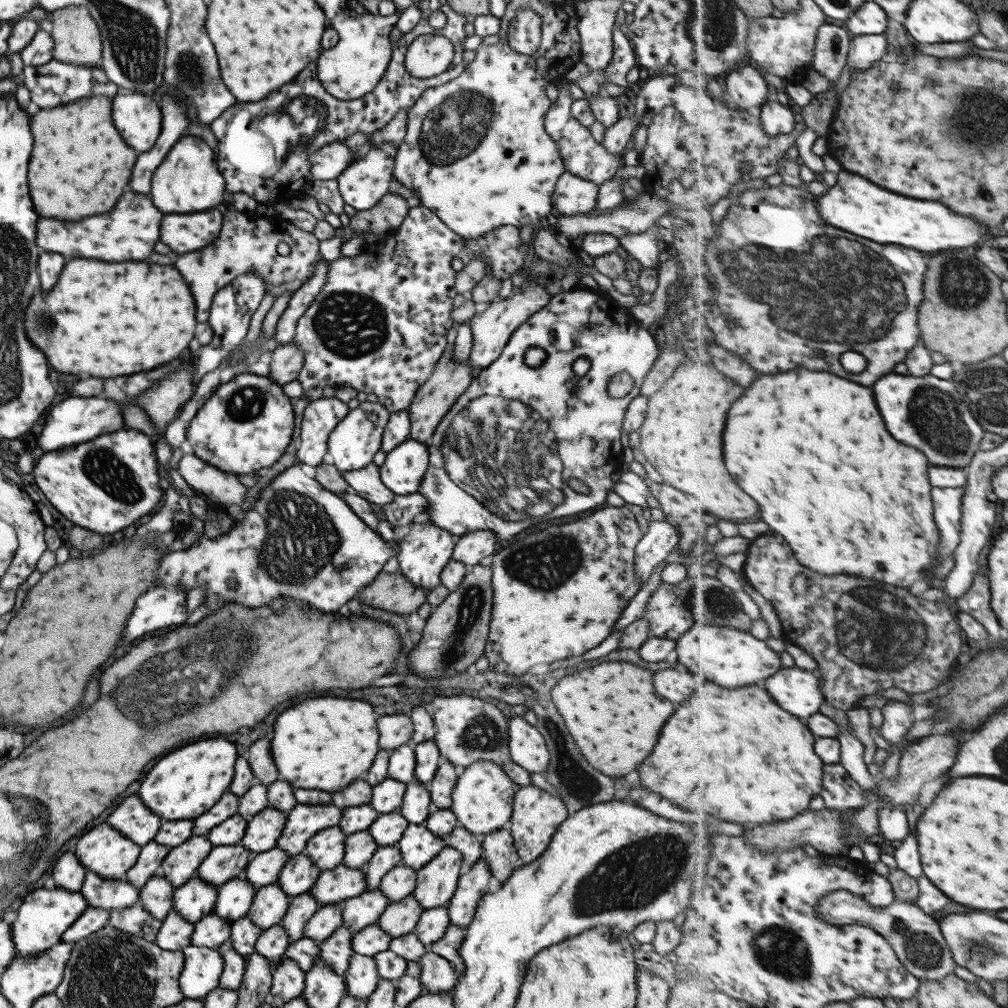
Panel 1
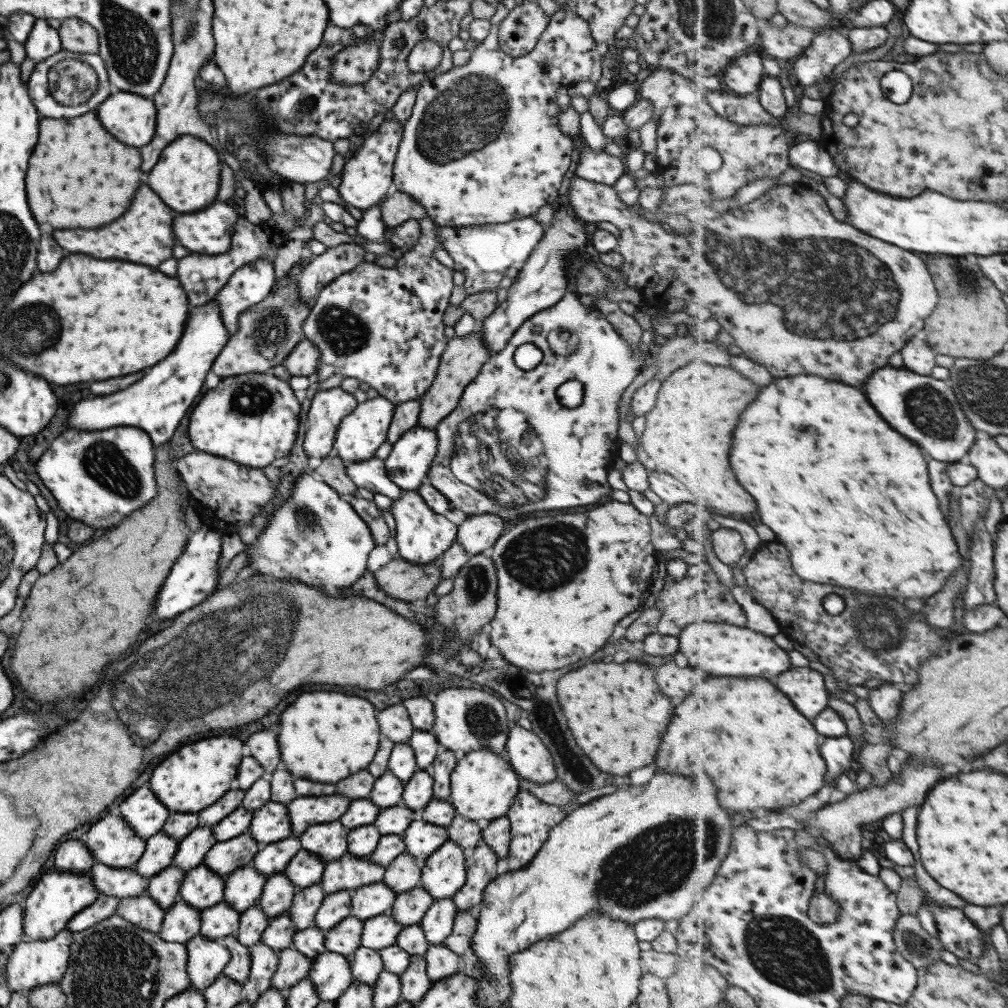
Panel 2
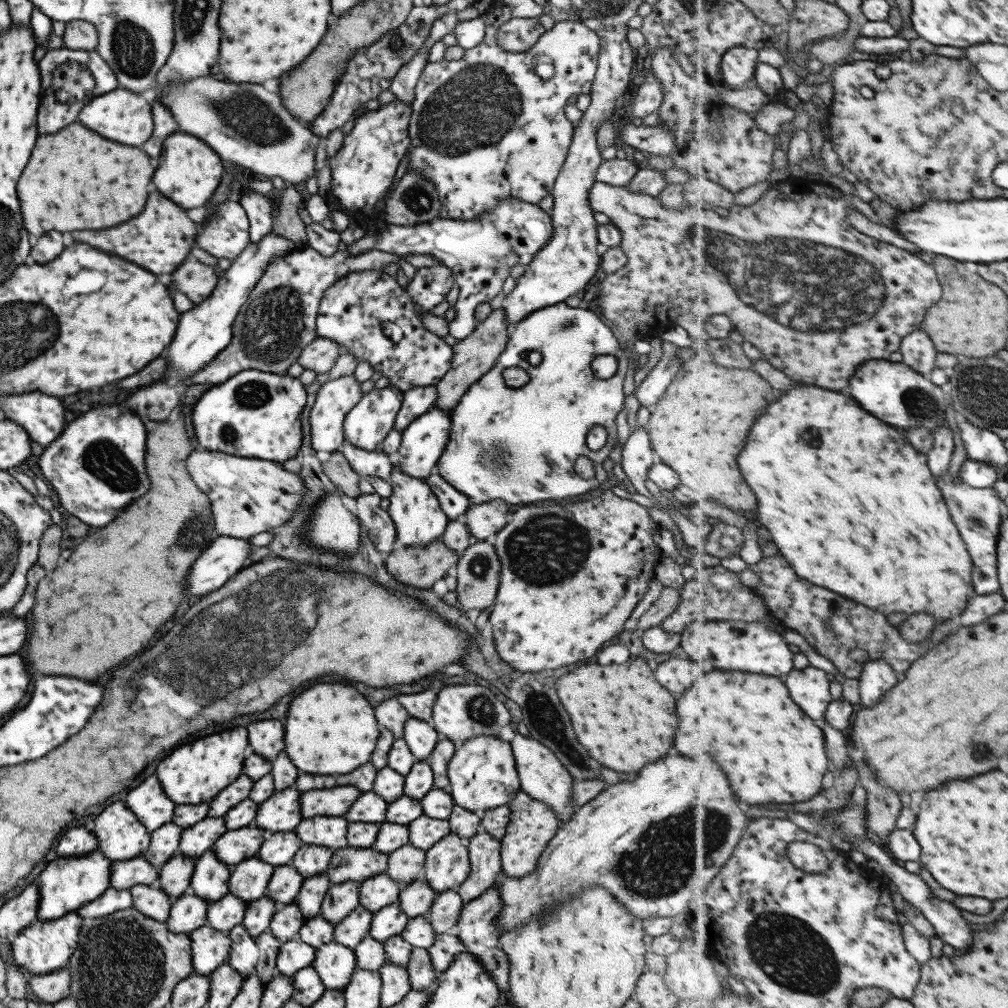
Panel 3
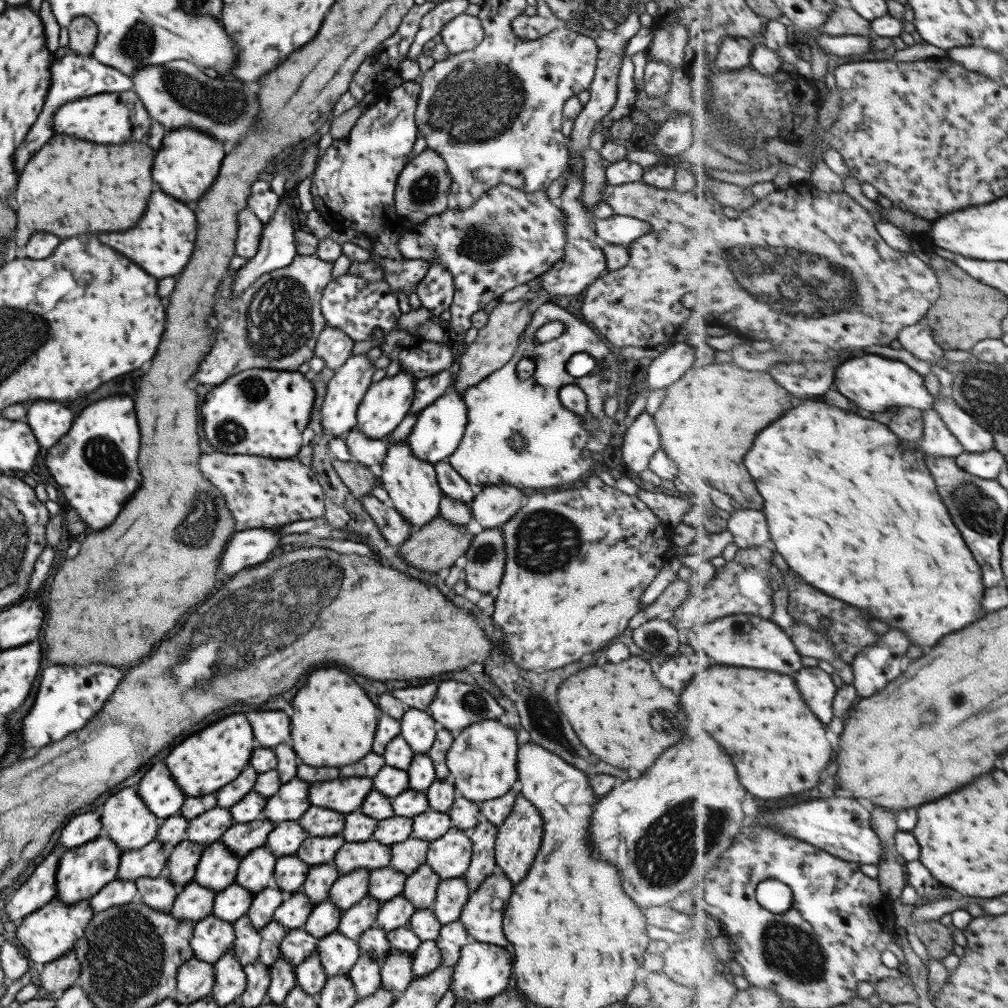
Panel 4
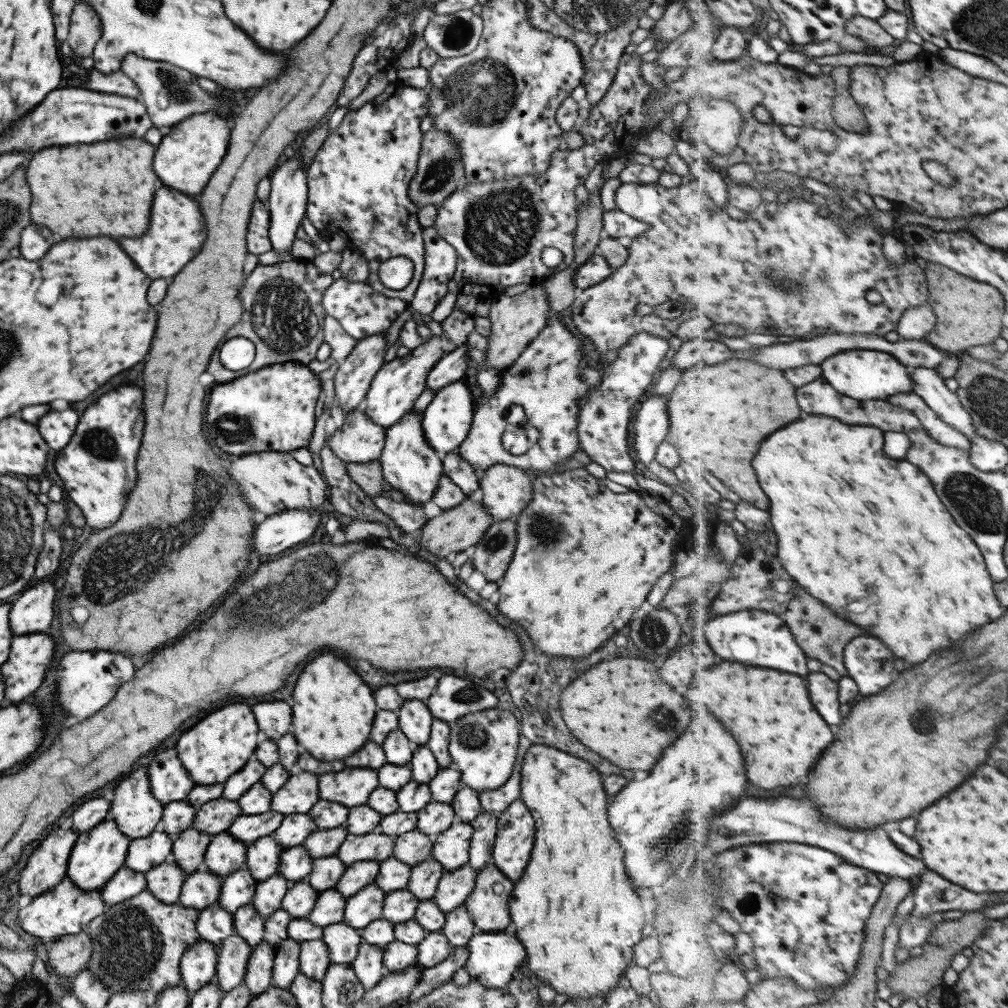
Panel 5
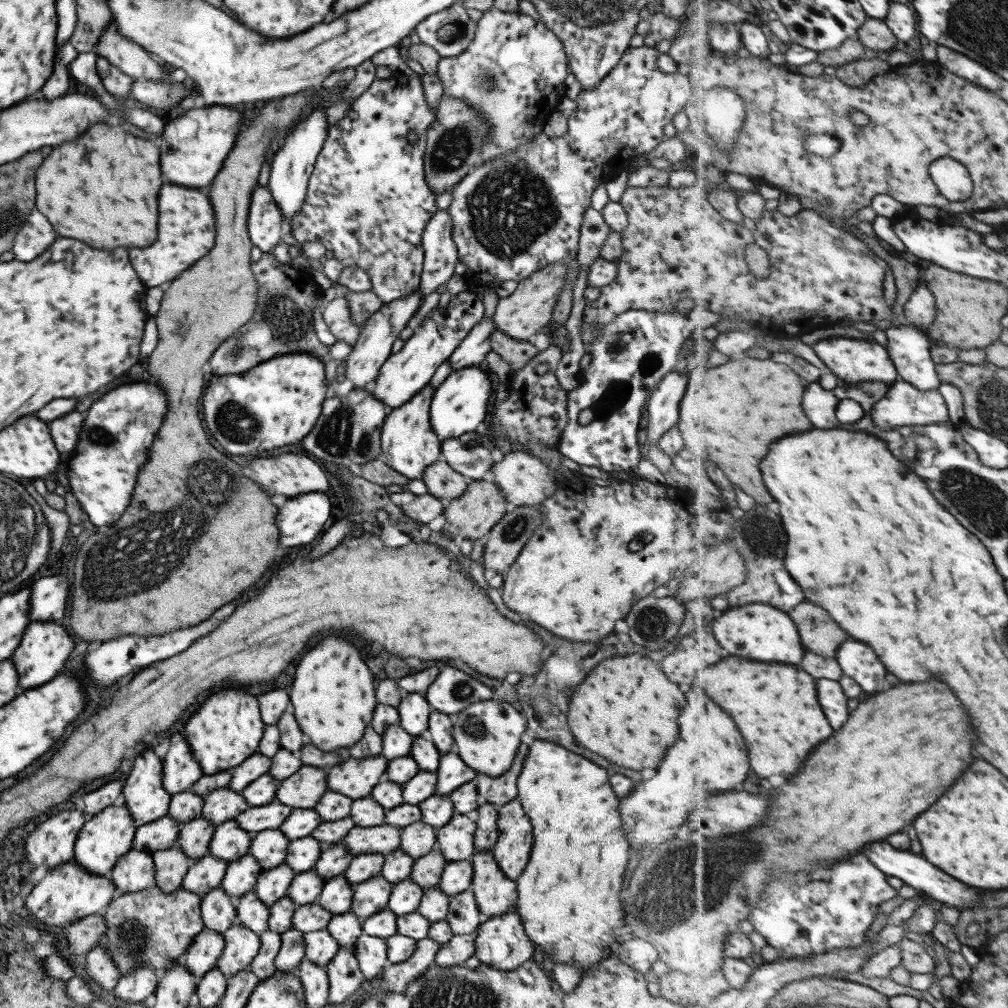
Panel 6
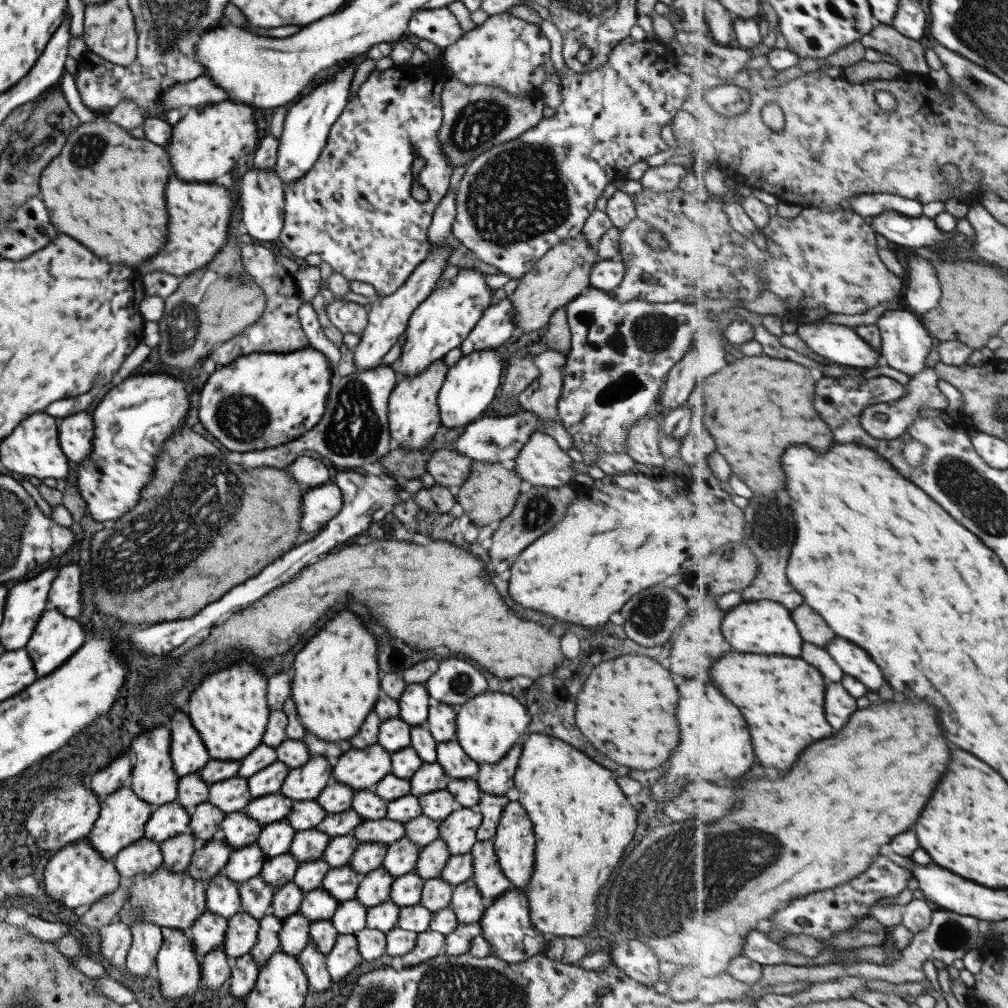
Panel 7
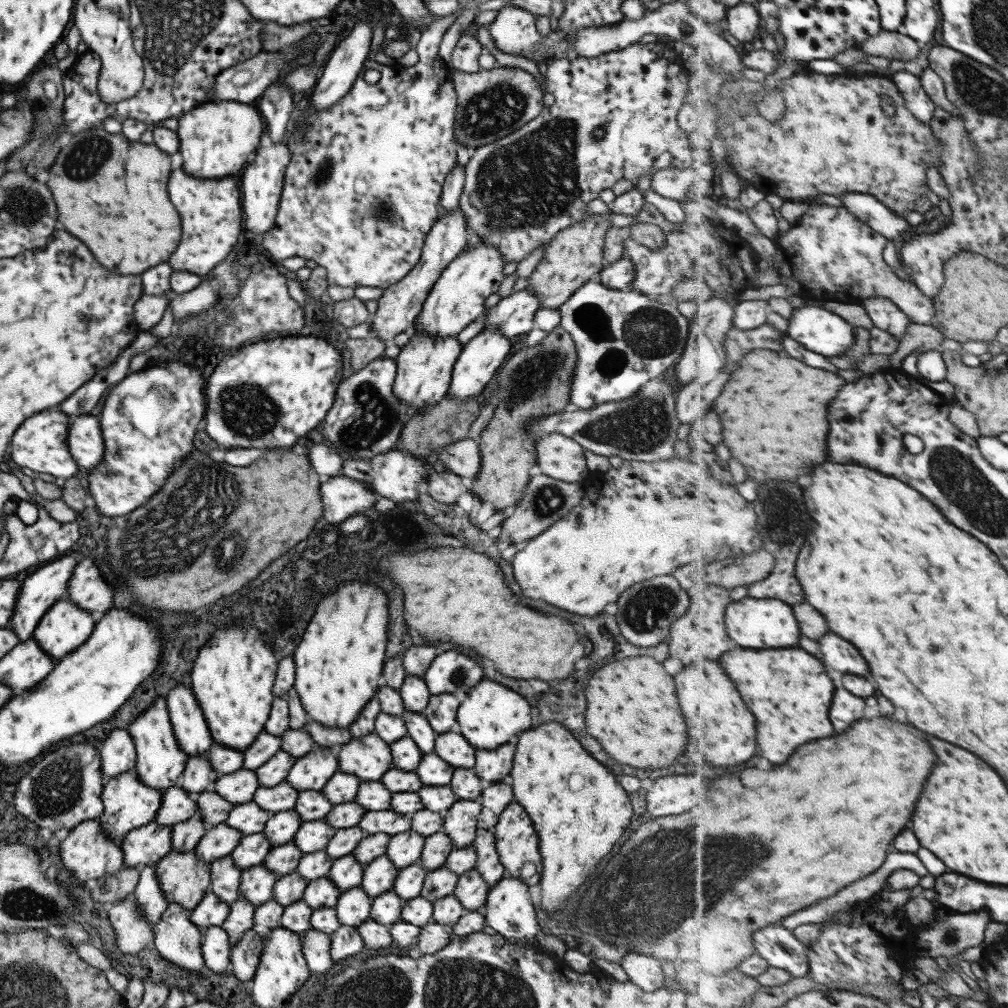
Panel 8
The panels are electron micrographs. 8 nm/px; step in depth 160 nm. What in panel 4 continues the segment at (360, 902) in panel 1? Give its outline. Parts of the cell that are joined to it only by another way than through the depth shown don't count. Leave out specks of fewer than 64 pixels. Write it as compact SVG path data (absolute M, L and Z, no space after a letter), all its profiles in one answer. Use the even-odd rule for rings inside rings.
M381 867L368 872L366 894L376 898L380 904L387 899L402 894L406 876L391 867Z

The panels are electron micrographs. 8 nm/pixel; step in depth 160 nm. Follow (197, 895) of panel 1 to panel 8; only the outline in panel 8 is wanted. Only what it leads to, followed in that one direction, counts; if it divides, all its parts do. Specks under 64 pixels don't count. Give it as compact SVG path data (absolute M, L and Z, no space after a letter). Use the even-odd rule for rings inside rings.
M250 801L233 806L233 809L229 810L225 824L243 835L253 834L264 830L265 822L270 816L271 814Z

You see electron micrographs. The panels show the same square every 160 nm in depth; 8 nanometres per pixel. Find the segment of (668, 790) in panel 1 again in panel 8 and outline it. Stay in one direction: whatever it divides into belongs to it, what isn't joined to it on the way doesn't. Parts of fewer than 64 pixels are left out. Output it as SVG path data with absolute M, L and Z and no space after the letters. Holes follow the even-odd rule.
M737 648L727 652L721 658L723 666L727 666L727 672L735 682L739 682L739 690L743 698L747 698L747 704L751 710L755 710L755 716L759 718L759 746L763 748L763 756L769 758L775 764L783 764L791 758L791 754L817 738L829 738L835 734L835 728L829 720L829 710L835 694L835 682L831 680L827 666L801 648L787 648L787 650L745 650Z

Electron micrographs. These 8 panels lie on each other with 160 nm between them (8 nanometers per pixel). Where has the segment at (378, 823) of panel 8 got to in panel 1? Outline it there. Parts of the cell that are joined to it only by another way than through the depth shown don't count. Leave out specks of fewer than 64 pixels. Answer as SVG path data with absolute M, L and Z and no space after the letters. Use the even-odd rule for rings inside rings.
M340 863L331 870L322 870L309 894L319 906L329 903L341 904L345 899L361 894L365 888L366 876L363 869L352 869Z

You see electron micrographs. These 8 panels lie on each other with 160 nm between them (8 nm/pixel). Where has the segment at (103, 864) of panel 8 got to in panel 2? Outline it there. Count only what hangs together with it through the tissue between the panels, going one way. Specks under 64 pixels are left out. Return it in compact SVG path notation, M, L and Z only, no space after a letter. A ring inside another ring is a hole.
M66 928L59 930L50 939L23 940L7 952L6 959L6 983L10 992L27 994L33 987L42 984L59 983L69 960L69 945L72 934Z

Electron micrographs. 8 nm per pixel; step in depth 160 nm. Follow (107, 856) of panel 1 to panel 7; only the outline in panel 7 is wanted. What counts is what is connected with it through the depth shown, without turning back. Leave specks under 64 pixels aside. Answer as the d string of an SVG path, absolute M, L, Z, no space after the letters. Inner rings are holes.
M158 725L131 735L130 749L135 754L135 764L130 771L129 790L143 802L155 807L173 802L176 798L178 776L172 769L169 756L170 732L164 725Z

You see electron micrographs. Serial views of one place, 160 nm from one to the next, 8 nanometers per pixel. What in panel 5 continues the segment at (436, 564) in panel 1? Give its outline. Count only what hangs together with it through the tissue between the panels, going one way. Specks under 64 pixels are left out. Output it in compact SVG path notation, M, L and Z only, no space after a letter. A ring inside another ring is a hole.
M411 409L397 422L391 423L391 426L384 429L384 446L377 460L383 478L392 488L405 494L403 500L418 505L424 505L425 502L430 500L443 469L441 459L423 438L422 417L422 413L417 413L414 409Z

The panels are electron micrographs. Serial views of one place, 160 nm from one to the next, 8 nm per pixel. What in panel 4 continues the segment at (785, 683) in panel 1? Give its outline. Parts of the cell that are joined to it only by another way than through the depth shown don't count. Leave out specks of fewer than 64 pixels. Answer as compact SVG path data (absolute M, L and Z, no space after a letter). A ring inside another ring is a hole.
M815 666L803 668L799 674L799 688L803 690L803 696L807 702L811 702L811 710L823 718L823 722L833 722L833 700L837 696L837 686L831 680L831 674Z

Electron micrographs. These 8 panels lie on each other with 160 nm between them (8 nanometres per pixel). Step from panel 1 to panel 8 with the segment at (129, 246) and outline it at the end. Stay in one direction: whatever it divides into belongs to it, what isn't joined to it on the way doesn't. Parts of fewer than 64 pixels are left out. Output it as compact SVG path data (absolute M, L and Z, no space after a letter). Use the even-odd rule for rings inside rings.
M181 168L173 170L167 182L167 194L181 218L181 242L169 258L173 270L185 270L199 277L217 266L241 240L241 203L237 182L232 176L201 180L187 176Z

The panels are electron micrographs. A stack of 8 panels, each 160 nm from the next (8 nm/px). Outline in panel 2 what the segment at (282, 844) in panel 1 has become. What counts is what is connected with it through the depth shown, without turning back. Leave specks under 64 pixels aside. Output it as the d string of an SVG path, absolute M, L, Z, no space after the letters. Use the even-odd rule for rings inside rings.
M345 796L296 797L289 802L286 810L291 826L291 837L298 836L309 826L338 821L347 811L349 800Z

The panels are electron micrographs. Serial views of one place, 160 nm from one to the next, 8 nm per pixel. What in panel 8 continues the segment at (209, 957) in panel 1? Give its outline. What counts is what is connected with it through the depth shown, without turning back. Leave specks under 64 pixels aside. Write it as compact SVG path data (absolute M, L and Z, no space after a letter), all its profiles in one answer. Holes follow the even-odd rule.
M223 856L210 864L209 890L228 906L238 897L240 870L233 866L230 856Z

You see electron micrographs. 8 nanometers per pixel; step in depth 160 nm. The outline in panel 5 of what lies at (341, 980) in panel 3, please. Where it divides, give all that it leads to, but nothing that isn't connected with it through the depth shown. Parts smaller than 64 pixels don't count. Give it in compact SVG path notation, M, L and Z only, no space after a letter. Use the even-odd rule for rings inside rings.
M341 921L323 927L321 940L327 947L330 963L349 965L357 954L362 938L358 931Z

